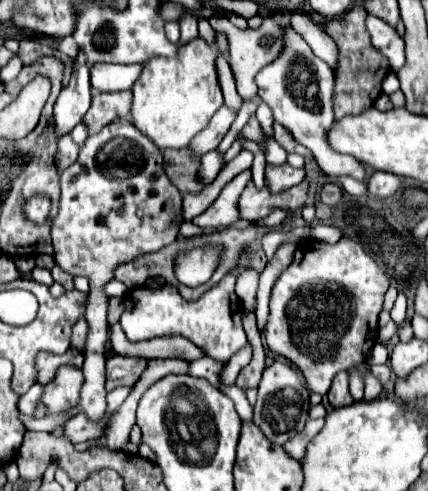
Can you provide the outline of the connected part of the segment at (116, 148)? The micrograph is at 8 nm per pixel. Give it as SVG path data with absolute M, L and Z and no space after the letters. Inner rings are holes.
M118 118L98 134L86 138L76 162L62 172L60 186L60 210L52 226L54 260L64 272L90 278L92 290L86 308L90 334L82 366L84 386L80 392L80 410L90 422L100 424L106 414L104 348L108 340L106 296L102 286L114 278L112 272L120 262L130 262L144 252L160 250L178 238L180 224L184 222L182 194L164 174L162 154L156 144L146 140L126 118Z

